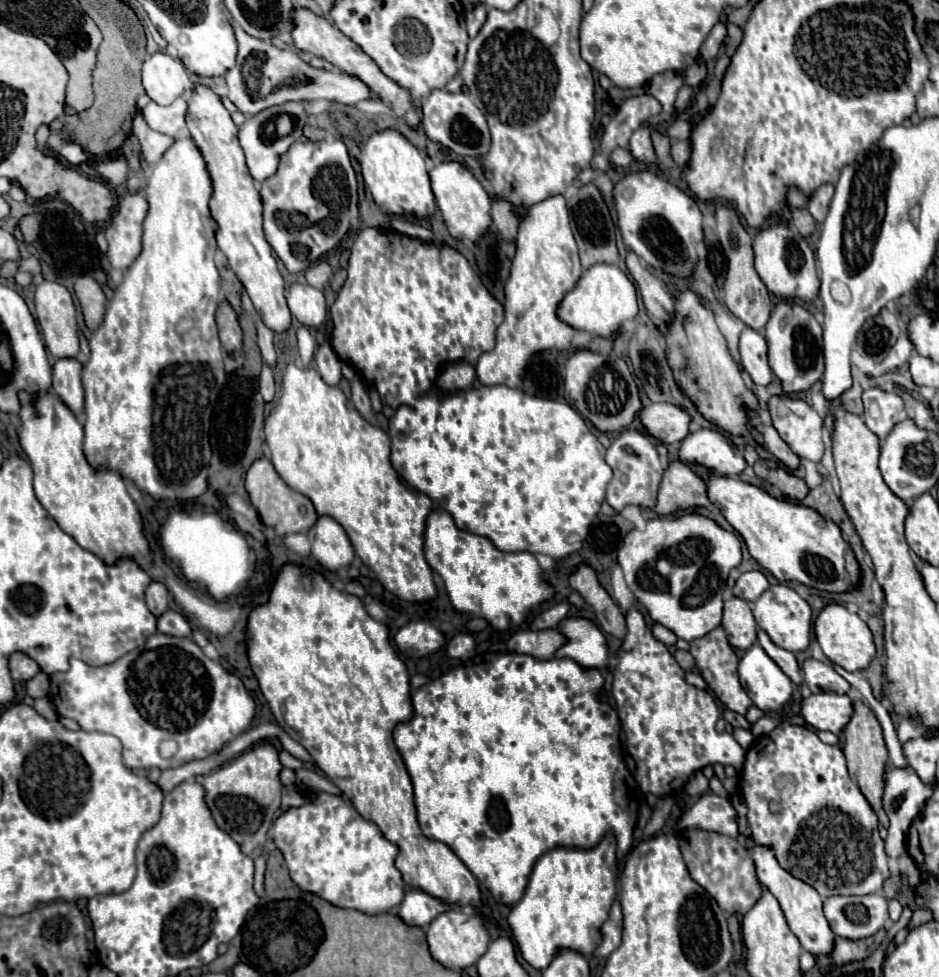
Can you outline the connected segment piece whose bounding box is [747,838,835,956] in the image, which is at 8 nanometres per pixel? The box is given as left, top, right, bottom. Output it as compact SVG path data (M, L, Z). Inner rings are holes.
M751 838L747 840L747 848L751 850L751 856L753 856L753 862L755 862L755 868L757 868L757 876L761 880L761 884L779 900L781 904L781 910L787 918L787 924L791 928L791 932L797 936L799 944L811 952L813 956L829 956L833 952L833 944L835 944L835 934L833 930L829 928L829 922L823 914L823 898L817 894L815 888L811 888L809 884L793 878L789 872L785 872L775 856L773 856L773 850L767 848L767 846L757 846Z

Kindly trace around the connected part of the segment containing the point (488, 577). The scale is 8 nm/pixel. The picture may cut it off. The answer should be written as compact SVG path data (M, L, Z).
M439 508L427 518L425 560L443 578L455 610L485 618L493 630L509 630L523 624L531 608L555 598L531 552L503 552L487 536L457 528L453 516Z

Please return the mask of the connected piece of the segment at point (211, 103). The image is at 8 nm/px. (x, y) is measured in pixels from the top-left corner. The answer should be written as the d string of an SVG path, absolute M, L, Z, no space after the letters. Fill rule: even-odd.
M201 84L195 88L189 100L187 128L213 180L213 196L209 202L209 210L213 220L217 222L217 246L227 256L229 268L245 286L263 324L273 332L287 332L291 326L291 312L285 302L283 276L279 274L273 250L263 236L261 196L245 164L245 156L237 140L237 126L233 124L229 112L225 110L219 96L211 88Z

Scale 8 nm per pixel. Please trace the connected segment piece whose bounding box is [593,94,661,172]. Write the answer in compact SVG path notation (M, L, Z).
M649 94L627 98L617 108L617 114L611 118L611 122L603 130L601 148L599 148L599 152L593 158L593 168L605 172L609 168L609 154L611 154L611 150L615 146L627 148L631 132L635 132L643 122L647 122L653 116L657 116L659 112L661 112L659 100L655 100Z

